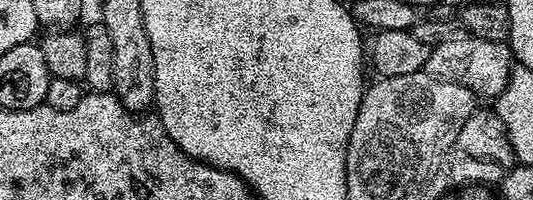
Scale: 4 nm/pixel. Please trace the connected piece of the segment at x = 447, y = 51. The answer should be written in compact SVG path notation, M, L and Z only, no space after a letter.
M466 32L456 33L454 38L430 47L425 67L426 73L435 78L443 82L461 84L480 99L488 100L494 100L501 92L505 92L505 84L509 84L512 69L513 55L507 42L481 40Z

